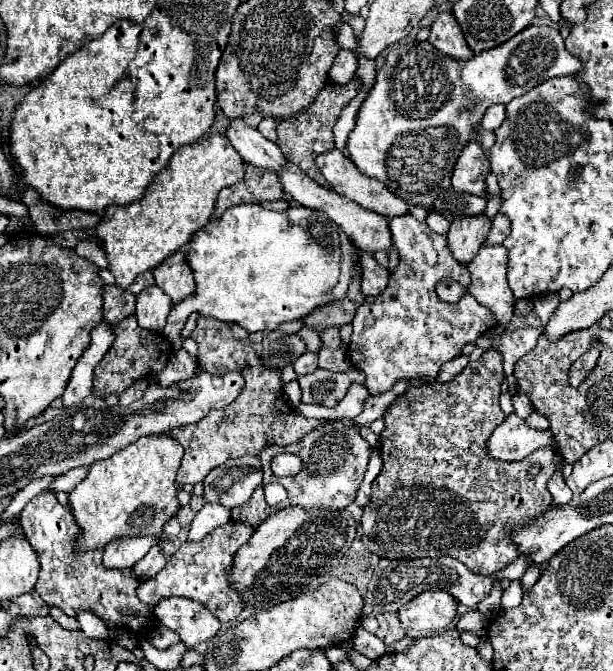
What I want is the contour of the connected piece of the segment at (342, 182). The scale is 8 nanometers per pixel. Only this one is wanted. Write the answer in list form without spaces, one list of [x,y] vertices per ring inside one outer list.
[[[330,150],[330,152],[324,152],[324,154],[318,154],[316,156],[316,166],[318,170],[322,172],[322,176],[326,178],[326,182],[332,186],[334,192],[338,192],[340,196],[372,210],[372,212],[378,212],[386,218],[394,218],[394,216],[400,216],[400,214],[406,214],[408,212],[408,206],[404,204],[404,200],[400,200],[398,196],[394,196],[392,192],[388,192],[388,188],[384,188],[384,184],[380,184],[378,180],[372,180],[372,178],[366,178],[364,174],[358,172],[358,168],[352,164],[350,158],[346,158],[340,150]]]

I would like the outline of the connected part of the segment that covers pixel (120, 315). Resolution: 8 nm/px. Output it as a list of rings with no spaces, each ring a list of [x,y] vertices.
[[[102,286],[102,298],[104,298],[104,320],[110,324],[118,324],[126,316],[134,312],[136,296],[132,296],[128,290],[118,290],[116,286]]]

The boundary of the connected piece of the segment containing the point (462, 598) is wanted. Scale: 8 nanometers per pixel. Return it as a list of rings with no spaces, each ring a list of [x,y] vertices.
[[[520,554],[516,562],[512,562],[504,572],[492,574],[492,576],[476,576],[472,572],[468,572],[468,568],[460,562],[454,560],[450,556],[444,558],[416,558],[416,560],[388,560],[382,558],[374,570],[374,576],[368,584],[368,594],[366,594],[366,604],[364,604],[364,612],[362,616],[374,616],[380,612],[396,612],[402,608],[402,604],[410,602],[412,598],[416,598],[418,594],[426,592],[426,590],[446,590],[448,594],[452,594],[460,604],[474,608],[484,596],[490,594],[492,582],[494,580],[516,580],[522,578],[524,572],[530,568],[532,558],[528,554]]]

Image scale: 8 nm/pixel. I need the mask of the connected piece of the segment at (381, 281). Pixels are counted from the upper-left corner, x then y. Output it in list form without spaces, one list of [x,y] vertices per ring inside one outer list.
[[[362,252],[364,262],[364,274],[362,274],[362,294],[364,296],[378,296],[388,282],[390,272],[382,268],[374,258],[372,252]]]

